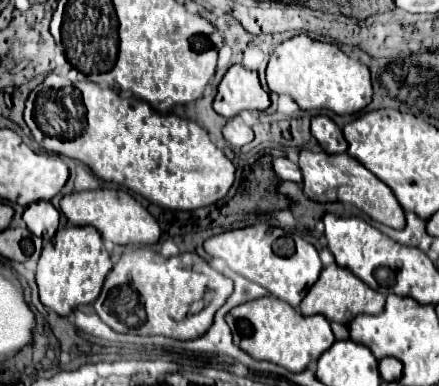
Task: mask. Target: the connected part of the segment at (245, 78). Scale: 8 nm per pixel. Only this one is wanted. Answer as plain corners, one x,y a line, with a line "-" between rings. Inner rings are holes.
233,64
227,70
227,74
223,76
223,80
219,82
219,92
215,96
213,108
217,114
221,114
225,118
233,118
241,110
267,110
269,104
271,104
269,94
261,88
259,74
255,70
247,70
243,64

